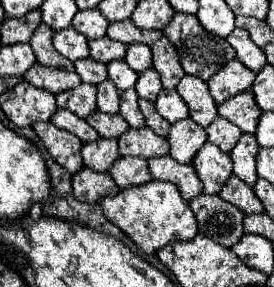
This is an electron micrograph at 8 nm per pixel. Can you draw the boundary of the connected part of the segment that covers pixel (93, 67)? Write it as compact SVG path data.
M91 57L75 61L75 71L79 73L83 83L91 83L91 85L99 85L107 79L107 65L103 65L101 61L95 61Z

